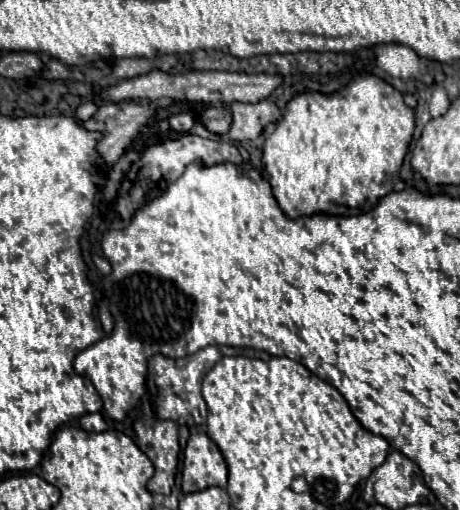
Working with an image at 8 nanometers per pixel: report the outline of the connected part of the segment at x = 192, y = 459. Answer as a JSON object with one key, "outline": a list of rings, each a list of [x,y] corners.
{"outline":[[[195,433],[185,447],[183,493],[195,493],[211,485],[227,485],[227,463],[207,433]]]}

